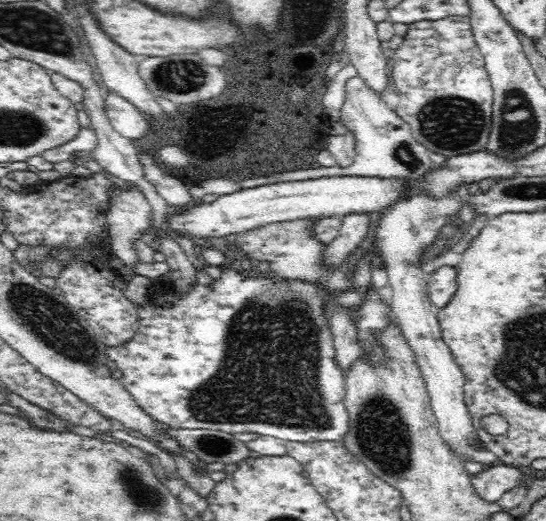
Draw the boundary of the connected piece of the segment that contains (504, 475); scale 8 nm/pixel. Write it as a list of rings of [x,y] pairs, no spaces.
[[[496,465],[484,470],[481,474],[471,476],[473,487],[477,489],[477,496],[489,502],[498,502],[505,492],[513,488],[528,486],[529,475],[519,467],[511,465]]]

